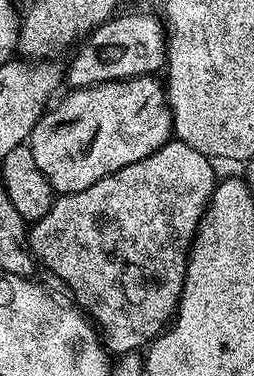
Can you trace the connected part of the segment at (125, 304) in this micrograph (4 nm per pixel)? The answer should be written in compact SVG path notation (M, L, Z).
M174 138L148 158L100 178L88 190L59 195L48 214L33 221L28 239L35 261L55 272L74 291L73 299L96 321L101 339L111 353L121 354L149 345L175 315L178 299L182 297L190 246L214 193L213 166L211 157Z

